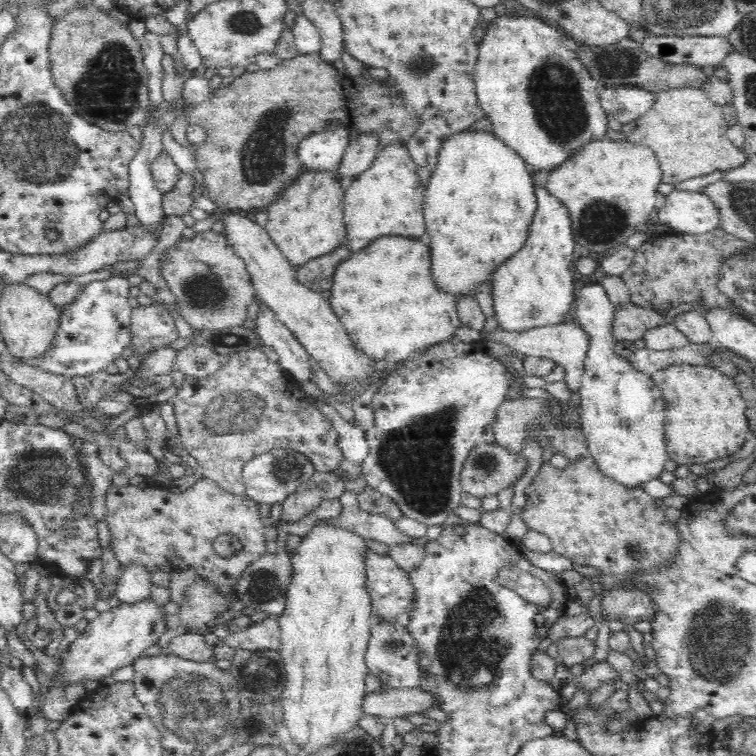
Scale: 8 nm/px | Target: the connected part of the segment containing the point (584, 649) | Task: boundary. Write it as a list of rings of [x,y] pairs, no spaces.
[[[586,637],[563,638],[552,643],[545,652],[556,661],[556,664],[563,664],[570,668],[574,664],[580,664],[592,657],[594,648],[594,642]]]

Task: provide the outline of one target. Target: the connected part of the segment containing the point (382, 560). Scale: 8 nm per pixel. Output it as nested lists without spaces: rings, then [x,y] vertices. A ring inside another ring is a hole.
[[[369,547],[362,548],[362,568],[366,575],[366,591],[370,595],[370,616],[372,625],[404,627],[408,629],[412,620],[411,612],[417,605],[417,590],[412,584],[409,572],[400,568],[398,563],[387,554],[377,554]]]

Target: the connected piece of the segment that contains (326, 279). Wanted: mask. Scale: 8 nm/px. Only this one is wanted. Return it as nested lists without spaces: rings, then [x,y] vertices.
[[[344,246],[331,254],[310,260],[295,272],[296,281],[314,293],[330,291],[335,269],[350,256],[350,250]]]

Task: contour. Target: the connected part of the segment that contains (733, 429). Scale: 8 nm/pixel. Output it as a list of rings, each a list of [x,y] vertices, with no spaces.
[[[704,365],[672,366],[670,369],[657,371],[651,376],[652,381],[660,387],[664,399],[664,434],[668,445],[669,459],[680,466],[692,466],[692,464],[706,464],[718,458],[734,456],[742,450],[746,444],[746,438],[750,436],[748,429],[751,424],[747,415],[747,406],[734,382],[711,370]]]

